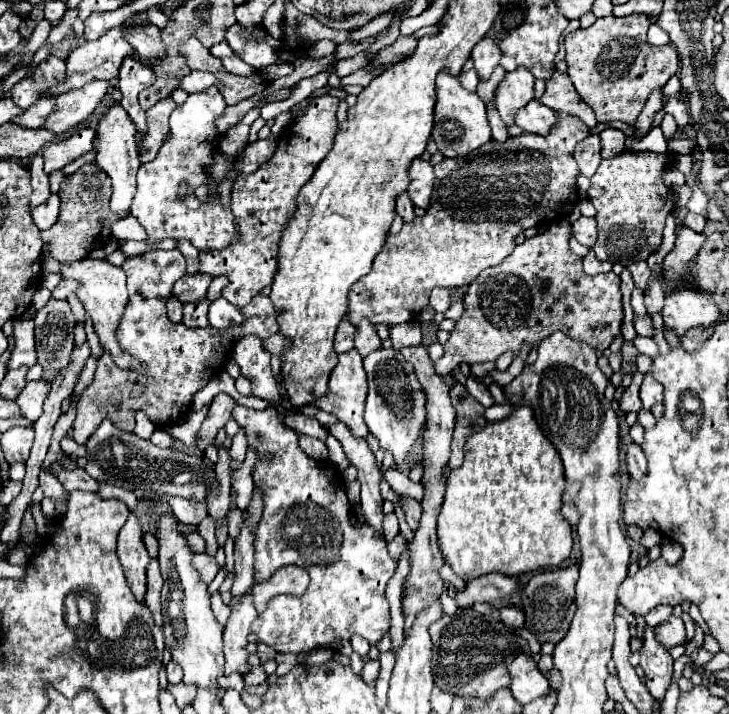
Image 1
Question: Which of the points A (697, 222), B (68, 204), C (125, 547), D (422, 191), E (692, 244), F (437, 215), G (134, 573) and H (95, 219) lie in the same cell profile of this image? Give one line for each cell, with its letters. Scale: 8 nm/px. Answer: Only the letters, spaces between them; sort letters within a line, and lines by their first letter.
A
B H
C G
D
E
F

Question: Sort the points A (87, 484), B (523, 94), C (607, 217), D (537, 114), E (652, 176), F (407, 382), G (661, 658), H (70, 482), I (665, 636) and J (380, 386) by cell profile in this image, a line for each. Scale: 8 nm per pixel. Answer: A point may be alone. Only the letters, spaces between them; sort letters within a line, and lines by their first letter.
A H
B
C E
D
F J
G
I

